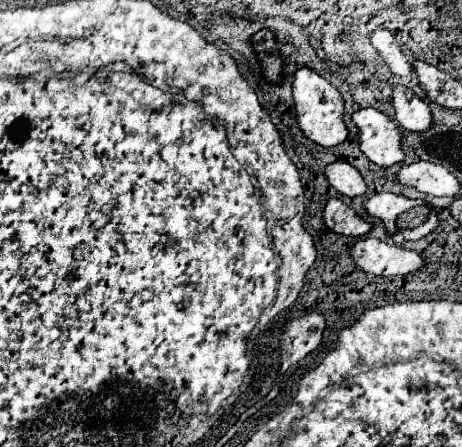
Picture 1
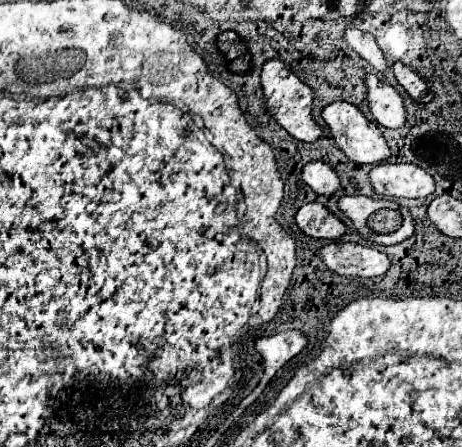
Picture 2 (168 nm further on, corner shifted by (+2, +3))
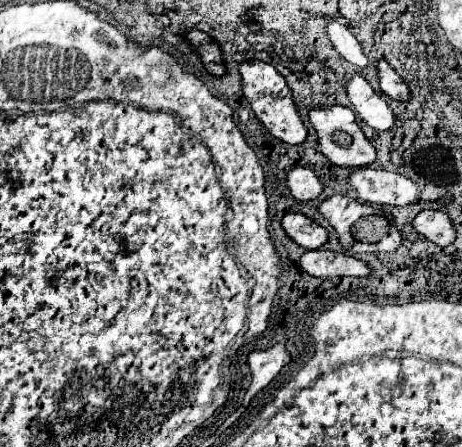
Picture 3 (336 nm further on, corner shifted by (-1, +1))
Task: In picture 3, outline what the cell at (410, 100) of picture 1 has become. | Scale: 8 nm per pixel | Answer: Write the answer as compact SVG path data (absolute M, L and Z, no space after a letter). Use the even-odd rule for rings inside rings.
M355 74L349 84L347 84L347 94L349 100L355 108L355 112L359 114L359 118L369 124L375 130L391 130L397 124L397 118L393 114L393 110L389 108L389 104L385 102L385 98L375 92L371 88L371 84Z

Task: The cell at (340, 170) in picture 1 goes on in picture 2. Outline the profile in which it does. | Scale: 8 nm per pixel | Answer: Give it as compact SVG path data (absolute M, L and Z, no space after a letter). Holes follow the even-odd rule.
M308 162L302 168L302 180L304 184L314 190L316 194L324 194L330 196L340 188L340 178L334 172L334 168L330 168L324 162Z

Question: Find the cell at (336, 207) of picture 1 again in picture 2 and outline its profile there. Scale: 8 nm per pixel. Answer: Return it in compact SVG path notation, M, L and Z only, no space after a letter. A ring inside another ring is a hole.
M310 202L304 204L296 216L294 216L296 226L306 232L306 236L310 238L322 238L322 240L338 240L346 228L344 224L330 212L326 210L322 204L318 202Z

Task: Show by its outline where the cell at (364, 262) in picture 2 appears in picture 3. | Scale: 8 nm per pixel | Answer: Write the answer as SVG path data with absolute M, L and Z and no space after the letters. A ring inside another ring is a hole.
M309 250L301 256L299 266L317 278L333 278L333 276L367 276L371 274L371 266L365 260L349 256L345 252L335 250Z

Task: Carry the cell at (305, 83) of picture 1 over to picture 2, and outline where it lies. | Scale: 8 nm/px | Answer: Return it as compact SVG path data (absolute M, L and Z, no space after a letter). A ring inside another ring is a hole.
M266 60L260 72L260 84L264 92L266 112L296 140L314 142L320 138L320 126L312 120L312 90L298 80L298 76L280 60Z

